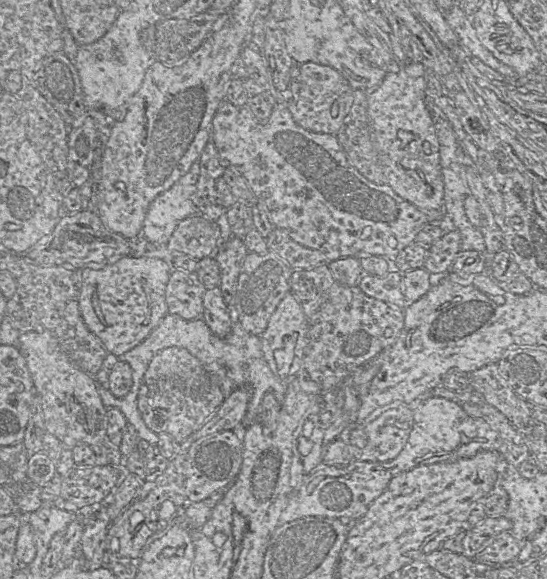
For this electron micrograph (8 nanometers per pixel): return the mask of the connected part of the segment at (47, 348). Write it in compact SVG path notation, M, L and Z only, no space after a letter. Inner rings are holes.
M22 332L18 349L41 397L46 431L56 436L64 447L89 445L100 459L101 445L107 437L107 408L102 403L94 376L82 370L49 332Z

